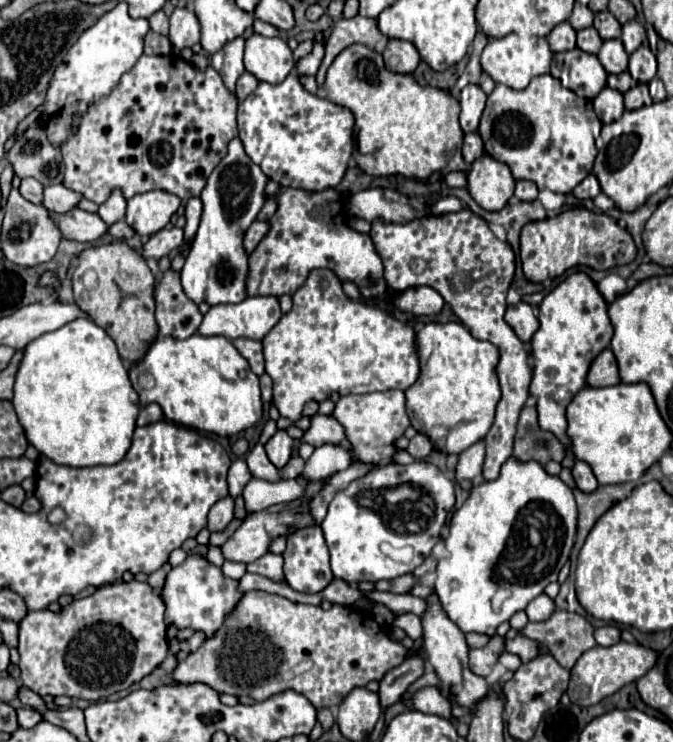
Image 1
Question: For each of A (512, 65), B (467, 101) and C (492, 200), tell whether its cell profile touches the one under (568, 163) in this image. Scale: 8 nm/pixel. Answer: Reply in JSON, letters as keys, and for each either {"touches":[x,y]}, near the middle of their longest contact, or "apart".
{"A":{"touches":[524,87]},"B":{"touches":[482,112]},"C":{"touches":[503,163]}}

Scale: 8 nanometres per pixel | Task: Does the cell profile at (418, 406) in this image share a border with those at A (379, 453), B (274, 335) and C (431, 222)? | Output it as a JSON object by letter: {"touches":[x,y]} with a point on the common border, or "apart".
{"A":{"touches":[405,410]},"B":{"touches":[418,360]},"C":{"touches":[496,368]}}

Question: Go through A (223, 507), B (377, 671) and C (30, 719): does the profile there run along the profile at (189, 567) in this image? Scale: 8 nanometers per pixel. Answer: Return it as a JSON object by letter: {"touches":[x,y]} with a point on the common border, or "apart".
{"A":"apart","B":{"touches":[226,615]},"C":"apart"}

